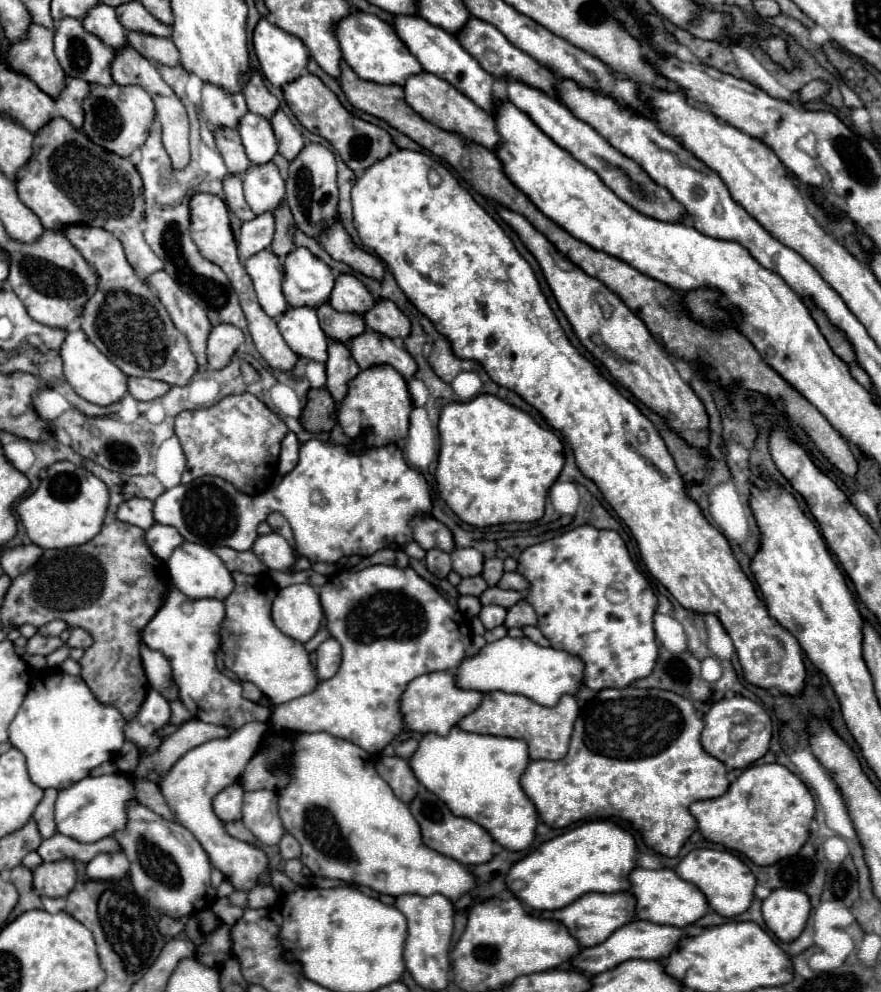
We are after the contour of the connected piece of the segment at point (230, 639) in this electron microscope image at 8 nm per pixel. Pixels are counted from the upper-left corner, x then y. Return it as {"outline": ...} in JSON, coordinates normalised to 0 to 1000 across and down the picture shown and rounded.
{"outline":[[[264,578],[264,584],[269,590],[267,596],[255,604],[258,620],[251,634],[255,672],[269,678],[274,686],[289,689],[310,711],[319,711],[342,701],[355,699],[362,691],[362,684],[355,676],[346,650],[321,640],[308,624],[308,608],[314,598],[312,588],[308,592],[303,584],[276,578]]]}

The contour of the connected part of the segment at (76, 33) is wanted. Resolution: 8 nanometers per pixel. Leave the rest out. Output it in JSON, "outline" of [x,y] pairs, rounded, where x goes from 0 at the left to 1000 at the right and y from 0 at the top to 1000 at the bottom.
{"outline":[[[74,17],[67,23],[67,27],[62,29],[62,55],[65,55],[72,72],[81,78],[92,78],[101,84],[117,84],[117,86],[128,84],[126,61],[131,57],[131,51],[124,45],[119,45],[110,35],[96,31],[90,19]]]}

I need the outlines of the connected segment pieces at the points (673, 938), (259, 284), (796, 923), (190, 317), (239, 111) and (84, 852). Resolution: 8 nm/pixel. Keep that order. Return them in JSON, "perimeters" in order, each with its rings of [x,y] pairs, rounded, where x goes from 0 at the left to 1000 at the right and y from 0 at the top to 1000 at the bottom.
{"perimeters":[[[[723,926],[723,928],[716,928],[709,934],[700,936],[682,953],[659,957],[659,961],[648,971],[657,979],[664,979],[669,983],[680,983],[680,981],[691,979],[691,977],[696,977],[696,975],[700,975],[700,973],[705,973],[707,969],[714,969],[714,967],[743,967],[743,969],[753,969],[753,967],[757,967],[757,963],[762,963],[762,959],[771,957],[771,949],[775,945],[780,945],[780,941],[773,934],[746,932],[746,930],[739,930],[739,928],[725,928]]],[[[299,251],[278,263],[278,271],[287,283],[299,314],[305,320],[317,320],[321,314],[326,314],[328,307],[321,301],[321,295],[317,293],[317,285],[321,285],[319,261],[310,253]]],[[[877,896],[866,908],[868,930],[886,949],[905,947],[914,936],[918,920],[921,908],[911,898]]],[[[176,273],[174,277],[167,279],[167,285],[178,293],[199,330],[215,342],[215,348],[224,360],[224,366],[233,372],[235,368],[233,350],[235,350],[235,338],[240,334],[235,316],[187,273]]],[[[230,84],[230,114],[242,128],[271,126],[271,120],[280,114],[276,94],[262,94],[242,84]]],[[[62,840],[58,846],[51,846],[44,852],[42,858],[49,864],[49,868],[81,866],[81,868],[101,870],[112,860],[137,858],[137,852],[131,848],[131,844],[119,844],[115,848],[108,848],[108,850],[90,850],[90,848],[81,846],[81,844]]]]}

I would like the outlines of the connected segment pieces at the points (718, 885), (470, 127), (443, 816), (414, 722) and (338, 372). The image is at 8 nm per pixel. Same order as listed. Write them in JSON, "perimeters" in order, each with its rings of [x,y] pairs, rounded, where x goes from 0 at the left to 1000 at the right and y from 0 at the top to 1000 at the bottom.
{"perimeters":[[[[787,856],[771,872],[768,872],[768,882],[778,888],[789,890],[802,904],[805,912],[821,924],[834,924],[843,918],[850,916],[855,908],[855,896],[857,896],[857,882],[852,876],[832,862],[830,858],[818,858],[818,856]]],[[[478,74],[478,76],[469,76],[462,80],[460,84],[460,100],[462,104],[476,114],[480,116],[485,122],[489,122],[496,128],[503,128],[505,132],[514,132],[526,136],[528,140],[551,146],[553,150],[562,150],[566,144],[566,136],[562,132],[562,120],[557,114],[548,112],[546,108],[541,108],[539,104],[535,104],[535,100],[530,100],[523,92],[519,92],[516,88],[512,88],[507,82],[489,76],[489,74]]],[[[476,793],[473,803],[464,809],[464,816],[469,820],[469,824],[473,826],[478,840],[480,840],[480,850],[485,850],[485,854],[498,858],[501,862],[507,862],[526,872],[546,872],[560,866],[560,854],[562,848],[557,846],[557,842],[544,834],[541,830],[537,830],[535,826],[528,824],[519,824],[510,818],[510,814],[489,799],[489,822],[487,822],[487,797],[482,793]]],[[[494,676],[487,680],[478,680],[464,689],[455,703],[455,717],[460,721],[460,731],[464,737],[507,741],[528,721],[539,717],[546,707],[548,699],[521,695],[512,676]]],[[[373,344],[371,348],[371,394],[385,406],[394,396],[394,386],[410,374],[403,362],[398,362],[396,350],[385,344]]]]}

